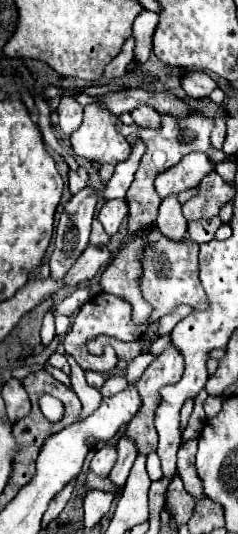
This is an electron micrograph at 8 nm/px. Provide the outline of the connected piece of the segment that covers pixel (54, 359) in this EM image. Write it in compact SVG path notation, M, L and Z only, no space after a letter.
M54 352L49 357L49 363L60 370L62 370L67 375L70 375L70 365L62 353Z

